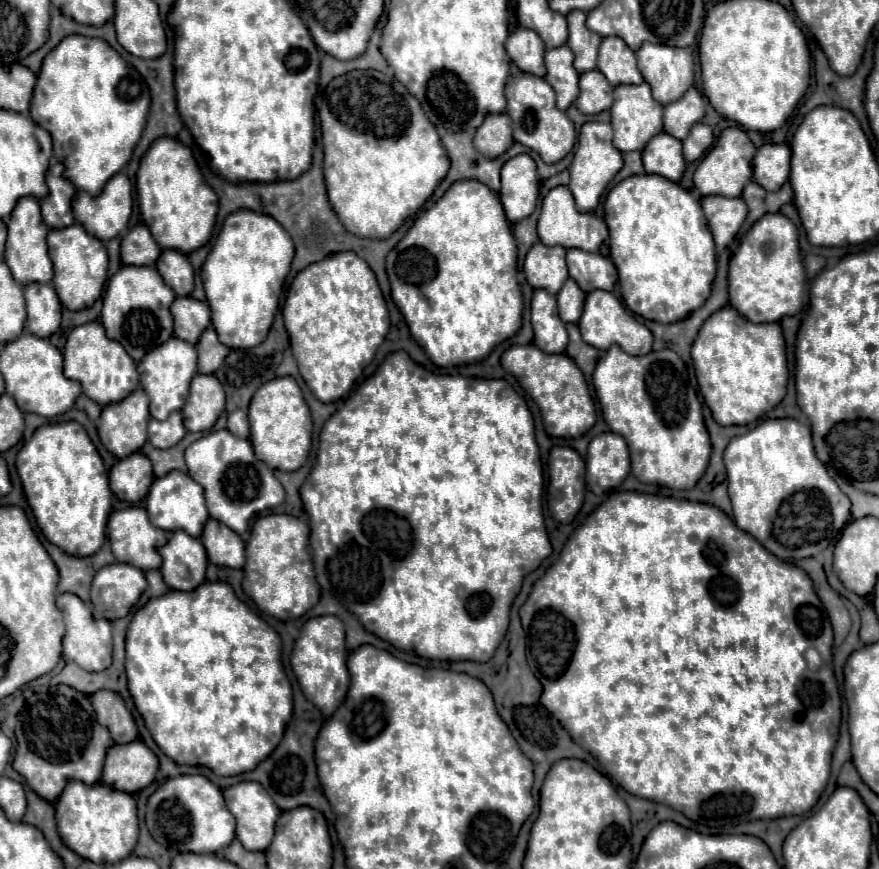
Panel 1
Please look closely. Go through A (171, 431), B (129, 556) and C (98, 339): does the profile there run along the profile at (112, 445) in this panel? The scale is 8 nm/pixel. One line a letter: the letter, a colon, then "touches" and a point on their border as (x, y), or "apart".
A: touches (146, 430)
B: apart
C: touches (122, 398)

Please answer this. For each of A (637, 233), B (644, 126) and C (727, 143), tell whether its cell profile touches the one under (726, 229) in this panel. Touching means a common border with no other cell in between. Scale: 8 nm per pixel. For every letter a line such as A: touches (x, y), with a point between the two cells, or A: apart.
A: touches (708, 225)
B: apart
C: touches (720, 194)

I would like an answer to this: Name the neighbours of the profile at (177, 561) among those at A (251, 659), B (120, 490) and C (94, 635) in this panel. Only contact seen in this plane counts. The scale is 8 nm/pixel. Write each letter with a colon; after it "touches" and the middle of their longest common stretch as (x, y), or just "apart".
A: touches (187, 591)
B: apart
C: apart

